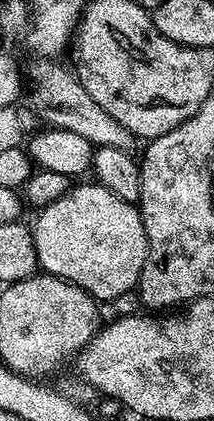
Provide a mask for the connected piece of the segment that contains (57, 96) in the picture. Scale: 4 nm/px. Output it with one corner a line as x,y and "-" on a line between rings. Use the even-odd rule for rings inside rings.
32,57
31,66
27,68
27,74
33,77
33,106
46,118
50,127
67,132
75,132
83,136
95,148
98,146
110,146
120,150
132,151
135,145
133,133
130,132
115,116
107,116
91,96
87,96
87,88
83,88
81,79
72,69
67,70
60,61
45,57

